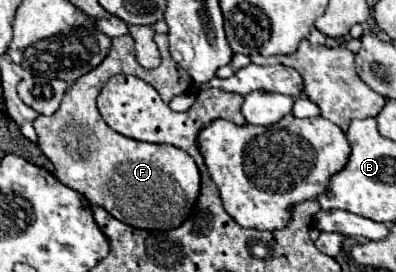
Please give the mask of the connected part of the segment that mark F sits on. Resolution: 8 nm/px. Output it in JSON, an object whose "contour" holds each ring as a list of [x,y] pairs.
{"contour":[[[157,33],[153,39],[161,53],[161,65],[145,69],[135,59],[135,43],[131,35],[113,37],[109,55],[89,75],[83,75],[69,87],[61,107],[51,115],[39,115],[33,127],[39,135],[39,147],[45,157],[55,165],[55,179],[73,191],[81,193],[91,205],[107,209],[115,219],[137,229],[173,229],[179,227],[191,213],[199,195],[199,169],[195,161],[173,145],[155,145],[129,139],[113,131],[99,115],[95,105],[103,85],[119,73],[135,75],[153,85],[163,101],[171,101],[175,95],[187,93],[193,79],[187,71],[181,71],[169,55],[167,35]]]}

